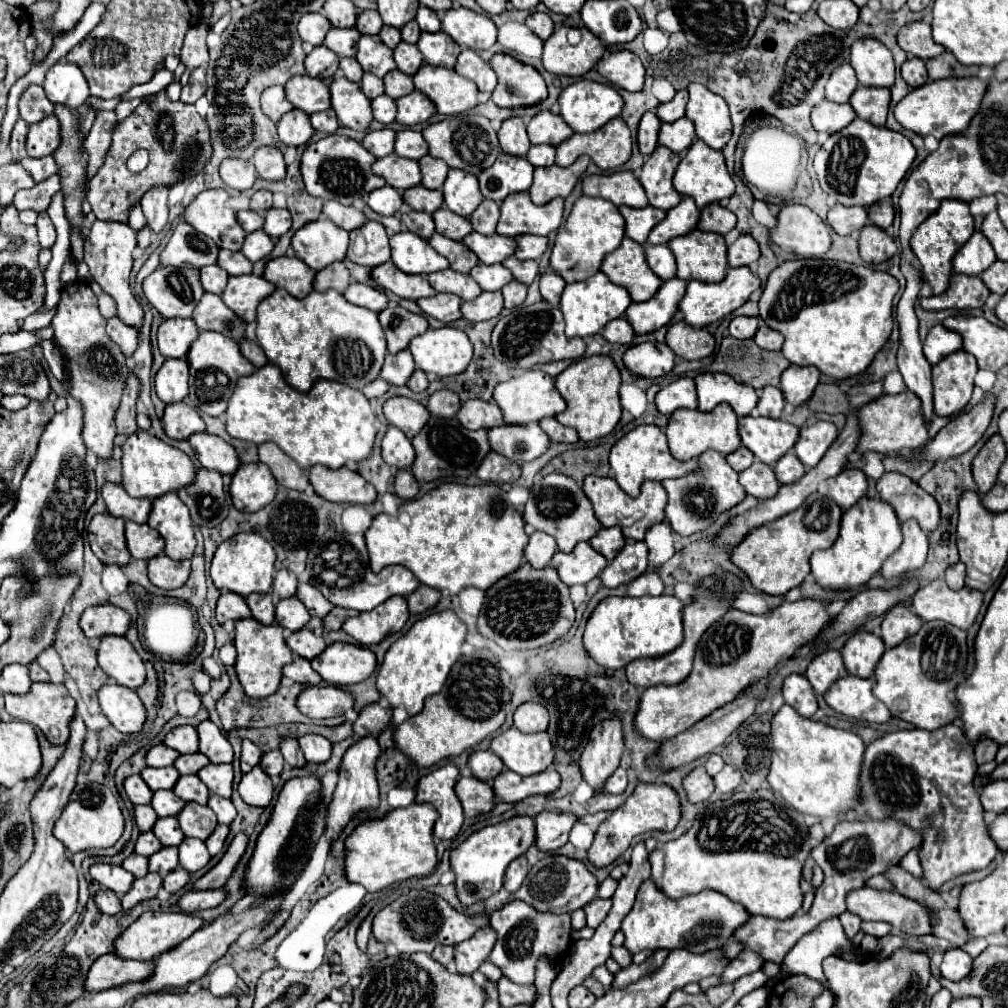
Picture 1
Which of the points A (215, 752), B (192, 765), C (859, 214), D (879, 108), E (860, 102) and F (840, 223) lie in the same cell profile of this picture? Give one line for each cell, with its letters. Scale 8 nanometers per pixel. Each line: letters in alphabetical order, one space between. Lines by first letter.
A
B
C F
D E

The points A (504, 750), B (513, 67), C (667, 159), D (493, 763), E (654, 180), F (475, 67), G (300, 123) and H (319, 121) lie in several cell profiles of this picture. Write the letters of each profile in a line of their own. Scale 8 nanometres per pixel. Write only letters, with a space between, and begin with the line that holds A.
A
B
C E
D
F
G
H

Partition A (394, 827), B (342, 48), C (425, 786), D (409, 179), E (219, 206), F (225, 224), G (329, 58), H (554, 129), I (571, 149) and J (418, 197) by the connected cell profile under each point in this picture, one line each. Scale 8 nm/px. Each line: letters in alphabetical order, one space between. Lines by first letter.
A
B
C
D
E F
G
H
I
J

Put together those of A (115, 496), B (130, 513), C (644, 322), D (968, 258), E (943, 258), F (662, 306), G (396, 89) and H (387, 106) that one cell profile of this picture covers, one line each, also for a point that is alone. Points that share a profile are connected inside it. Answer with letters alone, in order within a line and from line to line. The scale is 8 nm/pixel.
A B
C F
D
E
G
H

